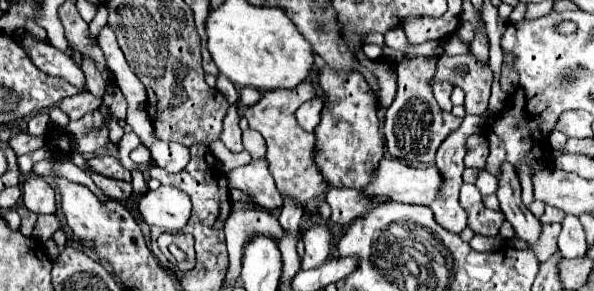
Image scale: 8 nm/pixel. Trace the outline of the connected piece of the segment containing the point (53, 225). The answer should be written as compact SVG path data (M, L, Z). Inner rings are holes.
M40 214L38 216L38 222L36 222L36 228L32 232L32 236L36 234L38 240L46 242L48 238L52 238L52 234L60 228L60 220L56 214Z

